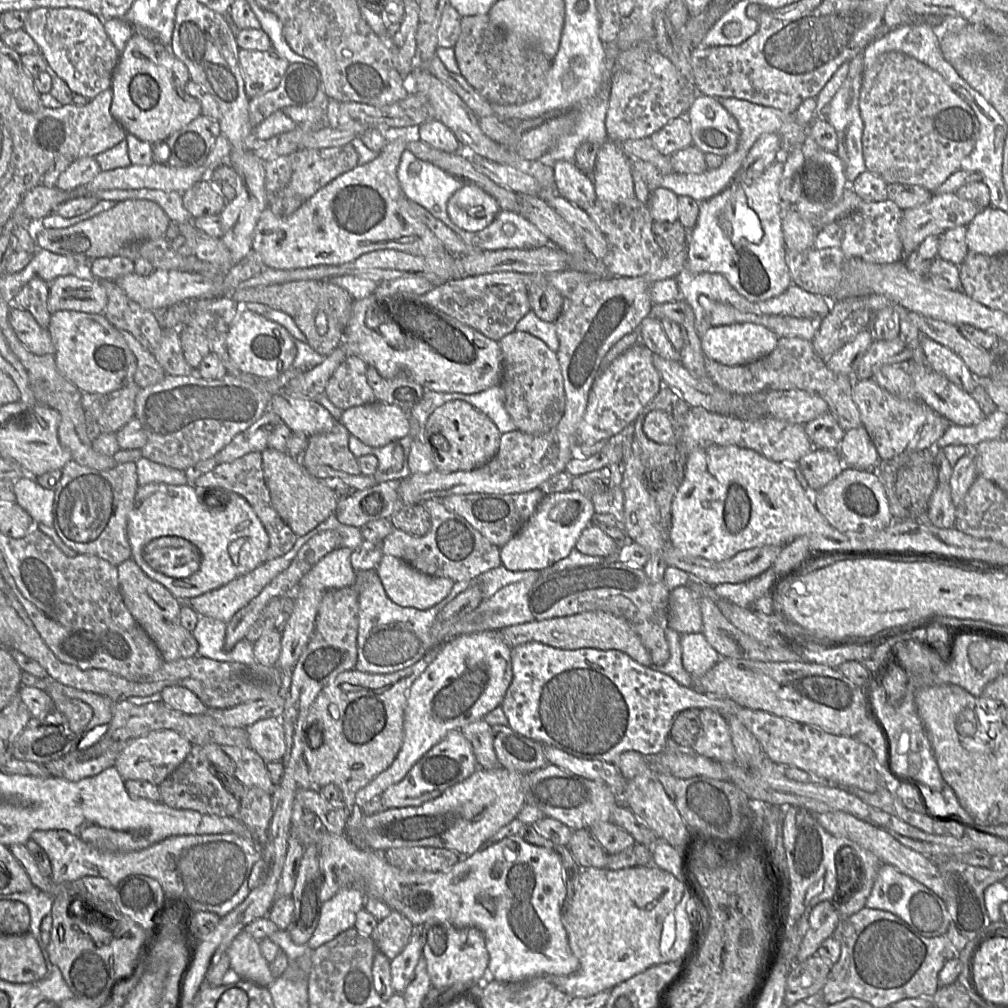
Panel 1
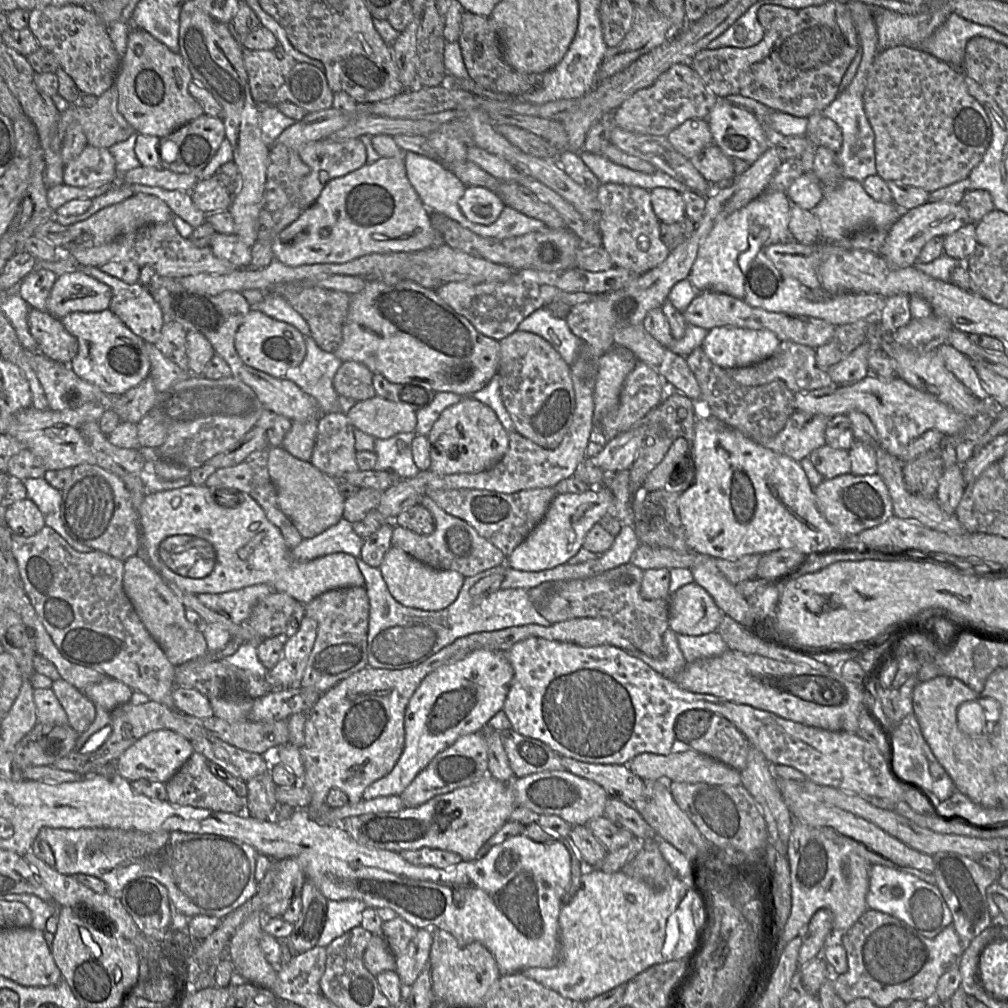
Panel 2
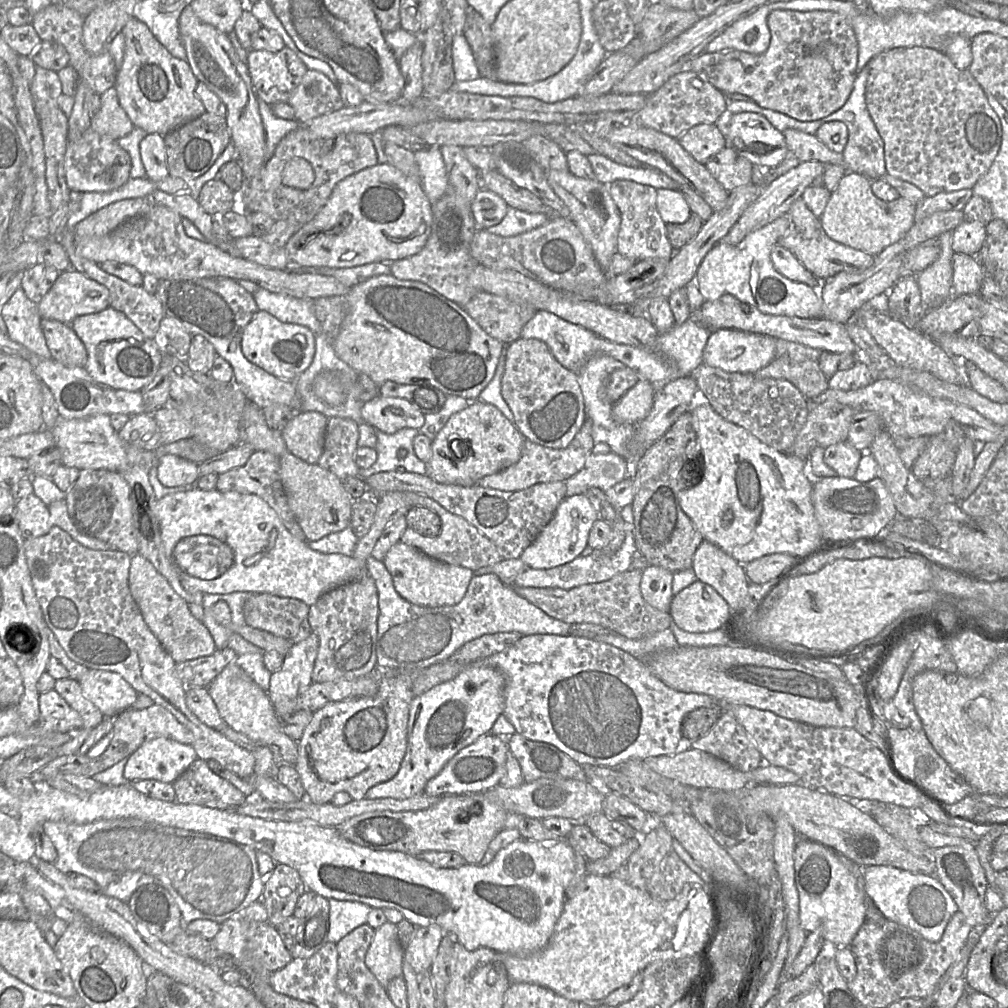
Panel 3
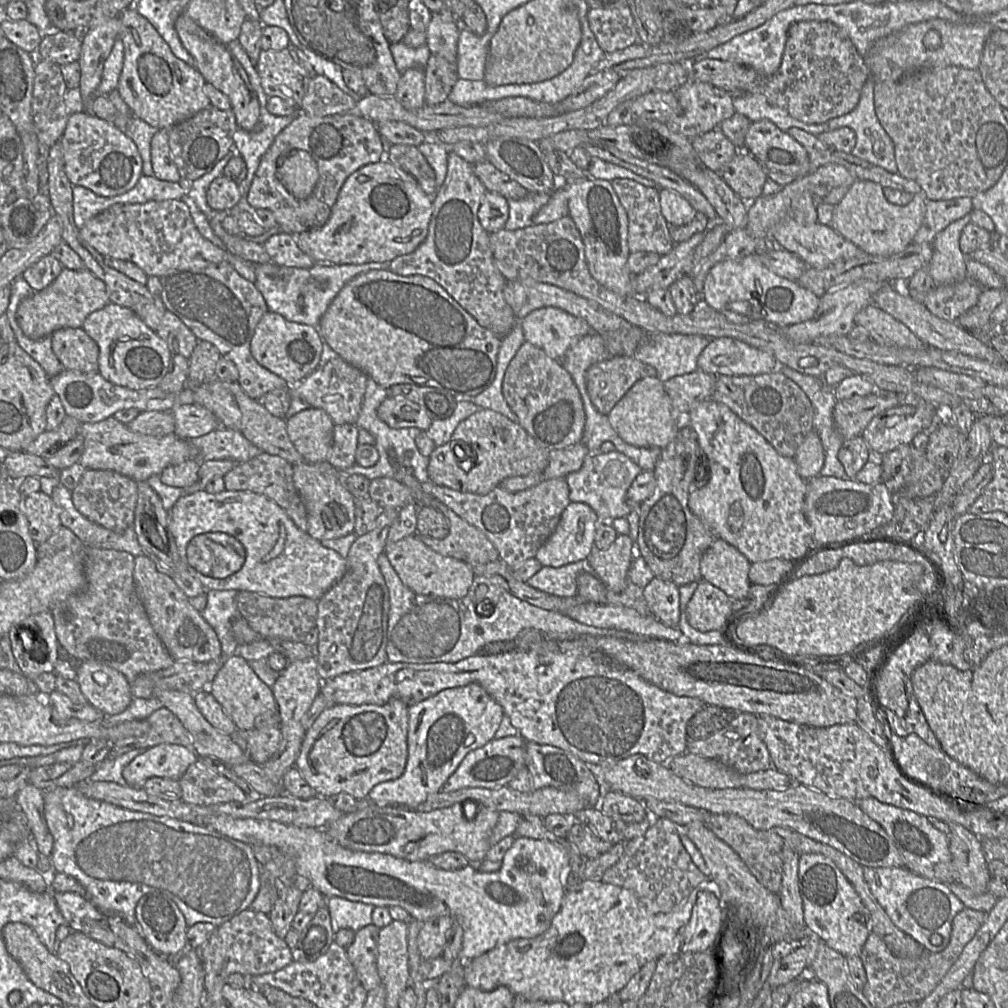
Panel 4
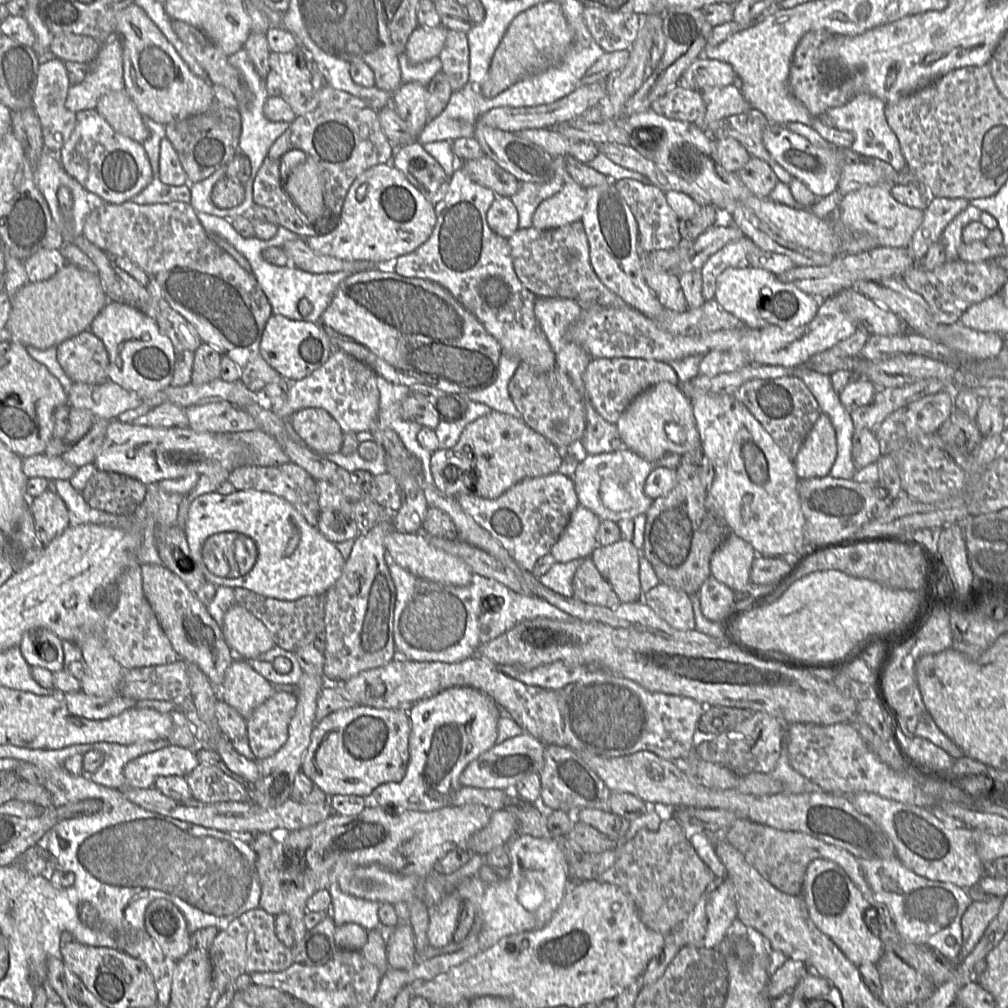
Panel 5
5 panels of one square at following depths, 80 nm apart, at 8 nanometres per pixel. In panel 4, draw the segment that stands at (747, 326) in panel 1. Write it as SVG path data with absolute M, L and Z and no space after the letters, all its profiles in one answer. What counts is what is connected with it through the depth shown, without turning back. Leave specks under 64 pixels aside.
M730 337L711 339L698 359L699 370L715 376L756 376L769 374L774 373L778 366L771 353L754 348Z

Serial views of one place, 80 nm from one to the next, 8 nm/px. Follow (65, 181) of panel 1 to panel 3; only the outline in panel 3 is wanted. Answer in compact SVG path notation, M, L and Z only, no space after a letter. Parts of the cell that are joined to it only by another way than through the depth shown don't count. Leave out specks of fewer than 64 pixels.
M88 128L80 138L67 143L64 172L72 192L108 192L123 186L130 179L131 158L117 140L100 135Z

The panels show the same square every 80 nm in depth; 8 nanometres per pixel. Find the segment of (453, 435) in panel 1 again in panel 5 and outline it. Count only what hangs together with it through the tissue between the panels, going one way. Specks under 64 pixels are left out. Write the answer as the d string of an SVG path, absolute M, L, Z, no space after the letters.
M491 411L466 425L453 448L432 452L430 469L434 485L446 496L470 494L496 499L524 479L562 471L562 457L550 441L523 420Z

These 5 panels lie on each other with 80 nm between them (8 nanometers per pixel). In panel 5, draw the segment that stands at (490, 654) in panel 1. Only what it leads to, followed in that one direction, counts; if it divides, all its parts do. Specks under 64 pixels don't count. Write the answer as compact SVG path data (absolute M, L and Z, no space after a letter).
M452 687L443 690L434 696L419 701L408 708L408 715L411 723L411 732L409 738L409 763L405 776L399 782L387 782L377 786L370 794L369 803L376 804L384 808L393 808L395 810L412 810L412 811L433 811L450 806L455 793L462 787L459 777L470 762L479 757L496 744L498 734L498 720L502 714L502 709L497 703L484 692L472 687Z

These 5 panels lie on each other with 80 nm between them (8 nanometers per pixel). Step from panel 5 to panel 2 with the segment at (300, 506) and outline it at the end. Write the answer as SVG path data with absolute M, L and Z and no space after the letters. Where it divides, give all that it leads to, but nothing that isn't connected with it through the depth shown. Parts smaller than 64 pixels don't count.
M267 450L253 451L241 463L235 466L216 469L206 480L205 486L215 488L215 491L218 489L235 489L250 495L261 506L267 519L279 529L287 548L291 551L303 540L303 537L291 520L279 508L277 492L269 476L267 461Z

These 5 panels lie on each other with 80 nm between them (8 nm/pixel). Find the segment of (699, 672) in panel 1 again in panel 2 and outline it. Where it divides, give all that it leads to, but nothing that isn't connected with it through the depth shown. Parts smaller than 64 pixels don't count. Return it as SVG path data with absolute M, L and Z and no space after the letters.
M716 631L703 635L676 634L676 637L687 663L719 656L728 649Z

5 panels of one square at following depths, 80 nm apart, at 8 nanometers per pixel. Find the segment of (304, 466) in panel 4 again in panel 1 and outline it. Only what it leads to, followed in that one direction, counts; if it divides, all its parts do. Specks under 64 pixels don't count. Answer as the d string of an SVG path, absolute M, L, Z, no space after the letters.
M266 448L262 452L262 468L274 509L296 536L303 536L334 514L338 499L335 490L313 477L287 452Z

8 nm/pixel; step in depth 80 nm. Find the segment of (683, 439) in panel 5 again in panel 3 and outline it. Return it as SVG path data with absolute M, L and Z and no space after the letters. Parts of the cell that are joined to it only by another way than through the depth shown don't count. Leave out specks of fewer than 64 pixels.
M639 380L614 404L612 417L618 424L635 426L650 412L657 390L647 380Z

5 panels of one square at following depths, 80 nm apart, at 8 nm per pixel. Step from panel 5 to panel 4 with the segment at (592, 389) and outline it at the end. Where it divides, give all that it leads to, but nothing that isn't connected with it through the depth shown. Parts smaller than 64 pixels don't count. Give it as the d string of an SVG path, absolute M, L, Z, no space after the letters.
M611 356L589 367L586 387L597 411L608 416L629 389L647 377L656 377L652 366L631 356Z

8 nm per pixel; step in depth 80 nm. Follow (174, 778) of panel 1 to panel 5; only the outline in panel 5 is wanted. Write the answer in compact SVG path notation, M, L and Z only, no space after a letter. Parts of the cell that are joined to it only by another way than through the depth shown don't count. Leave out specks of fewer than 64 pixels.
M199 762L186 776L192 799L204 802L244 802L250 800L247 788L218 767Z

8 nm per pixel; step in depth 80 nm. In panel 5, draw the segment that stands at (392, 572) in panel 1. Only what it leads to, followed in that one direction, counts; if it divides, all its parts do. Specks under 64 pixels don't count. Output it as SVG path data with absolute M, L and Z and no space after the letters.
M390 528L384 545L389 556L399 566L417 577L455 586L466 586L472 579L473 572L462 559L432 545L423 532L401 533Z

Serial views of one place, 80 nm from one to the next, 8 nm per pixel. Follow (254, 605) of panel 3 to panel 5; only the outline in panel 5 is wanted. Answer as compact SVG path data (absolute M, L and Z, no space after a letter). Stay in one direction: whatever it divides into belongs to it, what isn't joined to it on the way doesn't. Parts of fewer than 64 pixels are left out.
M242 587L234 588L234 591L235 603L261 620L273 636L276 645L283 649L296 651L304 646L312 645L316 635L324 630L326 592L304 596L297 600L280 600Z

